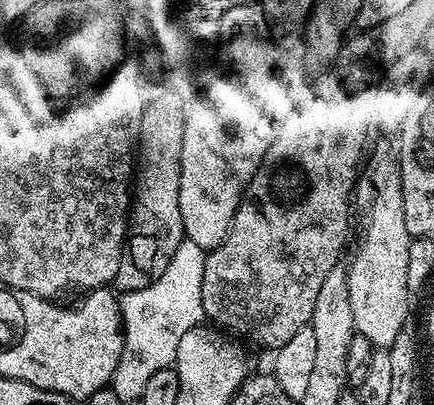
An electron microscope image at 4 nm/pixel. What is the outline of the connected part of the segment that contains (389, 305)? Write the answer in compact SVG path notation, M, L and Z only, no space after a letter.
M377 157L367 169L368 165L359 181L359 197L361 193L362 199L369 201L369 210L365 213L365 230L361 233L361 246L353 262L347 265L351 313L354 330L360 336L362 333L370 346L388 351L397 336L407 329L405 320L409 317L411 296L407 283L407 255L411 238L407 231L407 219L403 215L398 162L394 158L392 161L389 157Z

